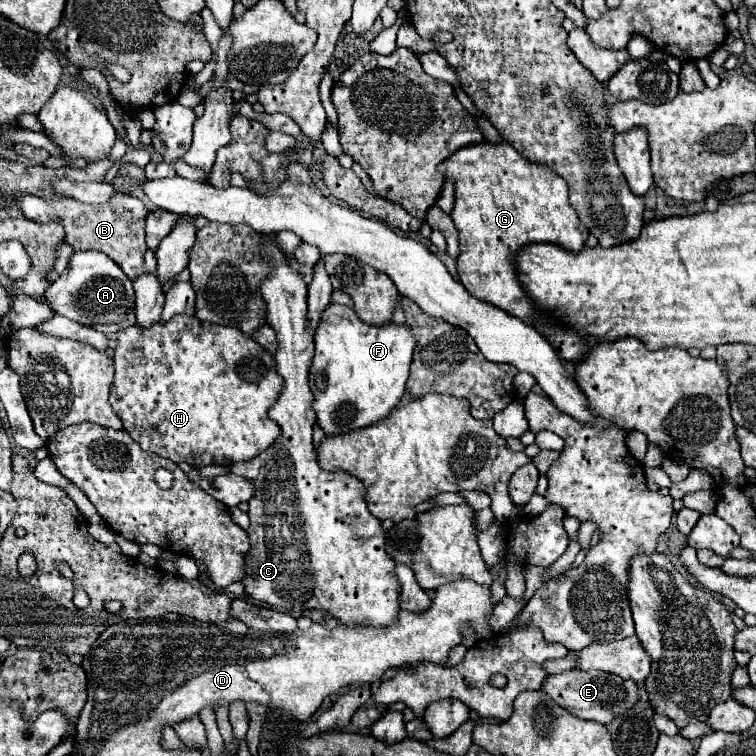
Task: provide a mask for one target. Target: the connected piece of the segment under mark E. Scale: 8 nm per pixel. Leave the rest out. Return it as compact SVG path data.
M571 669L563 671L557 675L549 675L545 679L543 691L559 703L563 709L573 713L579 719L587 721L597 721L601 725L609 725L615 717L625 715L625 711L633 709L639 693L637 693L637 683L631 679L621 679L619 675L609 675L605 671L581 671L581 669Z

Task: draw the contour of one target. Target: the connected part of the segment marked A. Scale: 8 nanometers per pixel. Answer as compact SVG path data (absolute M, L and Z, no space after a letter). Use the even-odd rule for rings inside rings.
M77 251L59 279L47 287L45 299L59 315L89 325L105 335L115 335L135 325L133 281L105 253Z

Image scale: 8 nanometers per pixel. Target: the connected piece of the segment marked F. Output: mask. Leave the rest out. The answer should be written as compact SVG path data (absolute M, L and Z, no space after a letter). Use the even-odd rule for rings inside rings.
M329 303L323 311L323 319L317 323L315 331L315 357L309 369L309 385L311 393L315 395L313 409L317 413L317 423L327 435L345 433L357 427L365 427L377 423L379 419L387 417L405 393L405 381L409 377L409 367L413 361L415 351L415 333L413 329L403 323L397 325L393 321L375 327L357 317L351 307Z

